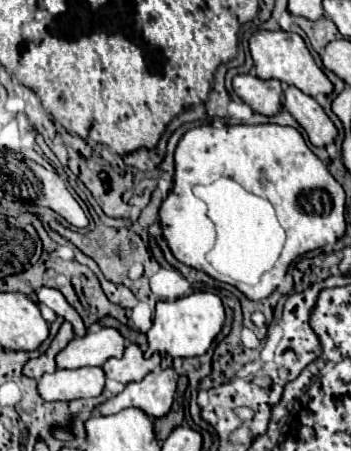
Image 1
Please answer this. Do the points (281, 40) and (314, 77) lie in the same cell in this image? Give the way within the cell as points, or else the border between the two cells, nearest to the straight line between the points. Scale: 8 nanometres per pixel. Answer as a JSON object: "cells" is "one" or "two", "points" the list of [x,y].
{"cells":"one","points":[[300,57]]}

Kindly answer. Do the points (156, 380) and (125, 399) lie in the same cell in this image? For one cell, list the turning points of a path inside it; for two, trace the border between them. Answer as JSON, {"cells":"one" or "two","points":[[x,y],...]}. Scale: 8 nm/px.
{"cells":"one","points":[[126,397]]}

